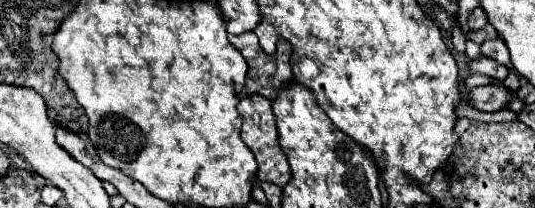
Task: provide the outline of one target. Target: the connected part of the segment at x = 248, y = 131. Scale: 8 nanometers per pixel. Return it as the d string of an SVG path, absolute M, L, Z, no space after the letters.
M249 96L245 100L239 102L237 106L241 118L243 118L243 128L241 128L241 138L243 142L253 150L255 160L259 162L259 174L257 178L261 182L273 182L277 186L285 186L291 180L291 168L287 162L287 156L283 154L281 146L279 146L279 134L277 134L277 126L275 126L275 116L271 110L271 100L263 98L263 96Z

